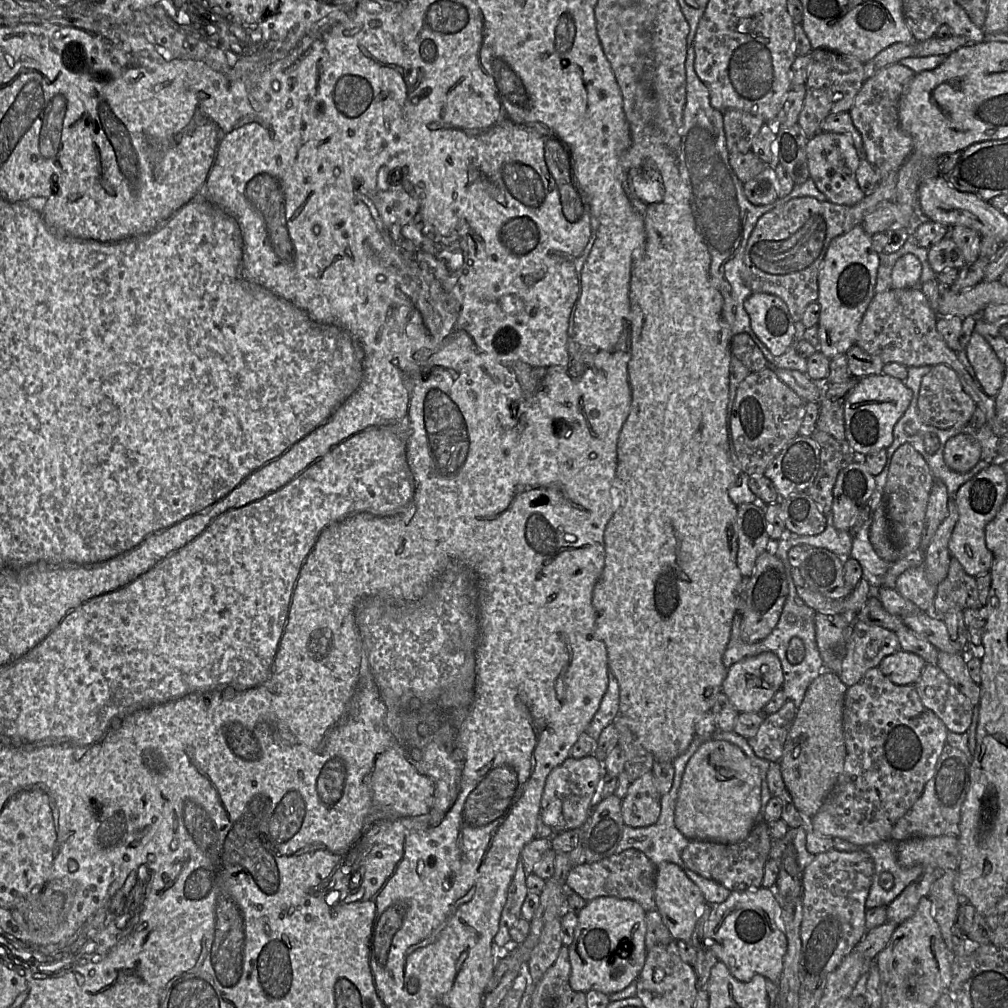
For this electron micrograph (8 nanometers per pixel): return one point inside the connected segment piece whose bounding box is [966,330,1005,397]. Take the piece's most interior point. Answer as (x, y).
(989, 369)

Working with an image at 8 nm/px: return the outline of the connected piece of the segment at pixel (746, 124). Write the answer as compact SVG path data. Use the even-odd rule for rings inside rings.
M730 109L723 113L724 132L729 153L747 153L764 123L760 118Z

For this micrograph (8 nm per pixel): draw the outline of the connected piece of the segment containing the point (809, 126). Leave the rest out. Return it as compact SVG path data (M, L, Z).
M814 49L810 55L805 84L806 96L798 119L798 124L808 139L821 132L821 123L828 116L849 112L866 81L864 64L856 58L827 49Z

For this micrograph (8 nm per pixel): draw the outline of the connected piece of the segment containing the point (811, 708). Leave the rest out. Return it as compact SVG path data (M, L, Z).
M823 672L810 684L797 709L779 761L786 789L806 821L819 811L843 771L846 757L843 709L847 689L834 672Z

